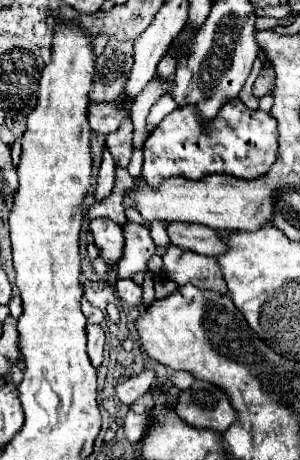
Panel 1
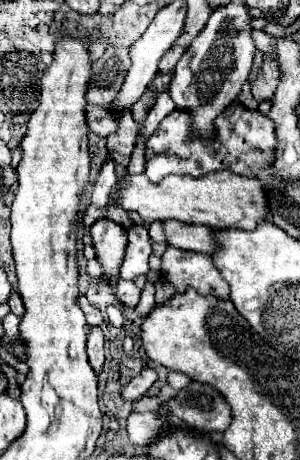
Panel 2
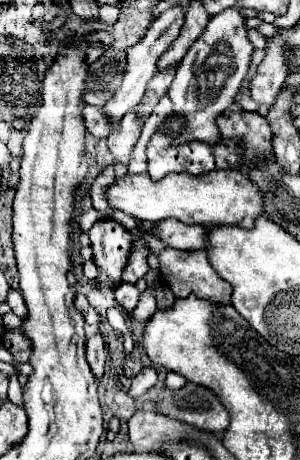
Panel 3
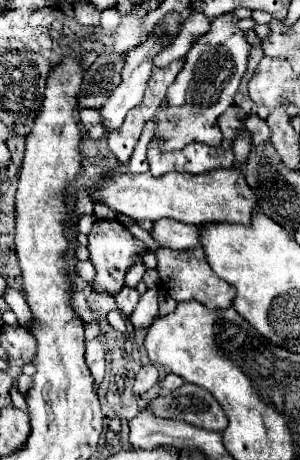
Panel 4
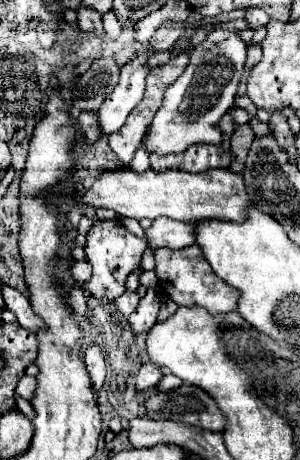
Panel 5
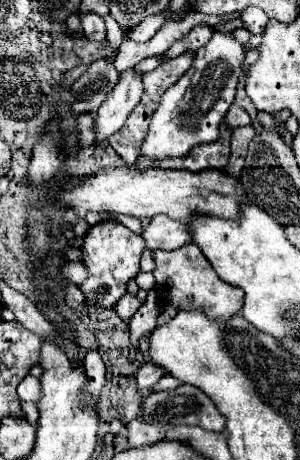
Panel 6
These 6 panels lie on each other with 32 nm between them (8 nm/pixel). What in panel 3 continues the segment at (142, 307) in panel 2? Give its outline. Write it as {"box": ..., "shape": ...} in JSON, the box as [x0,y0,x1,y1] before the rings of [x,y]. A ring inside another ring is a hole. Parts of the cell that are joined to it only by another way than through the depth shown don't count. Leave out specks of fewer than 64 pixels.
{"box":[132,288,158,322],"shape":[[[148,288],[148,290],[140,296],[140,302],[138,302],[138,306],[134,308],[132,316],[134,316],[134,320],[138,320],[138,322],[146,322],[146,320],[152,318],[152,314],[154,314],[156,310],[158,310],[158,308],[156,308],[154,288]]]}

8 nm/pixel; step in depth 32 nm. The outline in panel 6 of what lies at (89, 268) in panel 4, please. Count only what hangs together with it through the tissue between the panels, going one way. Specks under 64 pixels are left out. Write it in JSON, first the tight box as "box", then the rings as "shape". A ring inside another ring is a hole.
{"box":[60,262,88,285],"shape":[[[66,262],[60,266],[60,272],[72,283],[80,285],[88,277],[88,271],[82,262]]]}

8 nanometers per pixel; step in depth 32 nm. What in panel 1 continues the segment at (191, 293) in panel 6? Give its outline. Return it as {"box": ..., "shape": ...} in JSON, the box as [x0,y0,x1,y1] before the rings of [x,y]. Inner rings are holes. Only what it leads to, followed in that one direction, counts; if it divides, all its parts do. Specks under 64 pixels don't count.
{"box":[162,244,228,294],"shape":[[[170,244],[162,260],[164,260],[162,266],[164,276],[176,282],[178,288],[184,284],[194,284],[200,290],[216,290],[220,294],[228,292],[220,266],[212,256],[202,256],[196,252],[174,248]]]}

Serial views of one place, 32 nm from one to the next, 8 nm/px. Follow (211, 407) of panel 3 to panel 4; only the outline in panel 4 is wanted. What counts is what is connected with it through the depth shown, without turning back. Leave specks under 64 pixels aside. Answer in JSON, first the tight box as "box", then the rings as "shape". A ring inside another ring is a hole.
{"box":[148,384,228,432],"shape":[[[184,384],[166,396],[152,398],[148,402],[148,410],[154,416],[182,420],[212,432],[224,432],[228,424],[228,418],[216,398],[196,384]]]}

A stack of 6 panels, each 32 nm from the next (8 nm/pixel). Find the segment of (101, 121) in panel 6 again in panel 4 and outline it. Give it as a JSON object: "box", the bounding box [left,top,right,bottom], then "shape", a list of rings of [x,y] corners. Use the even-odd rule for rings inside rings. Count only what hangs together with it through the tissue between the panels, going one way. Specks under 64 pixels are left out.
{"box":[100,34,162,130],"shape":[[[156,34],[150,36],[144,44],[132,48],[128,52],[128,58],[122,68],[122,80],[112,92],[112,96],[106,100],[106,104],[100,108],[100,116],[104,120],[104,126],[108,130],[120,128],[126,114],[140,104],[148,76],[152,74],[152,58],[162,52],[162,46],[158,44]]]}

